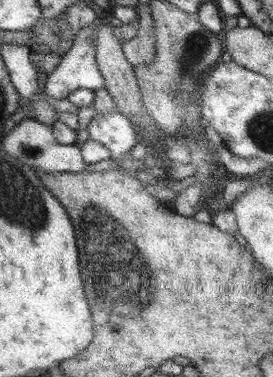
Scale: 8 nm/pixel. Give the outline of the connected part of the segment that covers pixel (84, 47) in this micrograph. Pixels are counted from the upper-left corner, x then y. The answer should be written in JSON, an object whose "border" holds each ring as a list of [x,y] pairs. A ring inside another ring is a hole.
{"border":[[[89,26],[77,34],[71,49],[48,75],[44,91],[51,99],[67,99],[77,89],[105,90],[93,51],[93,36],[95,31]]]}

